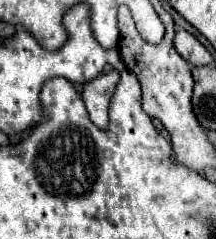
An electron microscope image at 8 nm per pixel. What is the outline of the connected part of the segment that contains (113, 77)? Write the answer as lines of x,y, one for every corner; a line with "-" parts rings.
109,71
109,73
101,73
95,79
91,79
89,83
83,85
83,101
89,113
89,119
99,127
99,129
107,129
109,125
109,117
107,117
107,109
109,109
109,101
113,97
115,85
119,83
119,71

